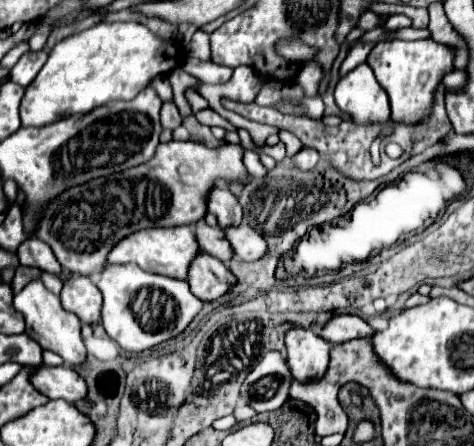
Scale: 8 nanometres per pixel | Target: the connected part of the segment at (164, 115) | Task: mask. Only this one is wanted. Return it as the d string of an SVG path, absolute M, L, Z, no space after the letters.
M168 100L162 104L162 110L160 110L160 122L162 122L162 128L166 130L174 130L176 126L180 126L182 122L182 116L174 104L174 100Z

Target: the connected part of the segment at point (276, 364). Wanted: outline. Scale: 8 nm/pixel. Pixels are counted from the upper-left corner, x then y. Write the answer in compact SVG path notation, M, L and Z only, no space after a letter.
M268 352L254 370L246 376L240 396L244 404L250 404L258 412L278 410L286 404L288 388L292 386L292 372L280 352Z

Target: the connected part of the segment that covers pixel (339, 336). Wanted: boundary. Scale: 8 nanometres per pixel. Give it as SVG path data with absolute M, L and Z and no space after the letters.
M340 314L340 316L334 316L324 326L320 336L324 340L328 340L330 344L344 344L352 338L372 338L372 332L374 332L374 328L360 316Z

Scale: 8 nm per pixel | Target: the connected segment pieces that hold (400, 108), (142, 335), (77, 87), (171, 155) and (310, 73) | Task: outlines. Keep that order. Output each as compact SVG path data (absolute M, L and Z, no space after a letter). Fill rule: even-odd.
M432 38L422 40L392 40L392 42L380 42L372 48L368 56L368 64L376 74L376 80L386 90L390 104L392 104L392 122L398 122L402 126L414 126L422 118L426 118L432 112L434 106L434 94L442 78L454 70L454 58L456 48L440 44Z
M108 264L104 272L98 278L96 284L104 296L104 306L102 306L102 326L106 328L108 336L116 340L122 350L138 354L144 350L150 350L170 338L176 338L182 334L190 322L198 316L202 310L202 300L198 300L192 290L188 288L188 282L174 280L168 276L158 276L158 274L148 274L136 264ZM140 290L160 290L168 296L166 304L158 306L142 306L136 304L136 296Z
M100 22L60 40L52 48L46 66L22 98L22 126L46 126L64 116L86 114L112 100L132 100L156 74L168 74L182 62L184 48L178 42L168 46L138 22Z
M170 140L166 144L160 144L154 158L146 164L140 164L132 170L124 170L110 178L96 178L82 186L70 188L68 192L60 194L46 210L36 236L52 246L58 262L64 266L64 270L92 276L100 274L106 266L108 252L124 240L124 236L130 236L132 232L140 232L144 228L174 228L184 224L196 224L196 220L202 220L208 212L208 192L216 186L218 180L238 180L246 184L252 176L248 174L244 162L244 148L240 144L224 142L216 148L208 148L194 140Z
M316 62L302 66L296 76L296 83L302 86L307 96L320 96L320 80L324 80L324 70Z

